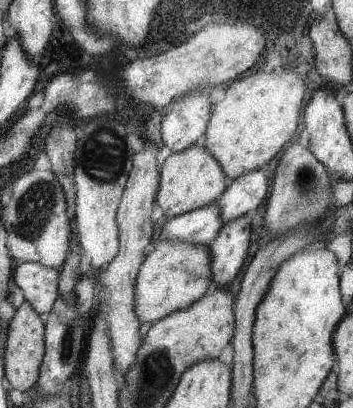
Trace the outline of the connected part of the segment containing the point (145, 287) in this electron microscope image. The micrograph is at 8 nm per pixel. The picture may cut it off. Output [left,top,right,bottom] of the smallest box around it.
[135,240,212,322]

